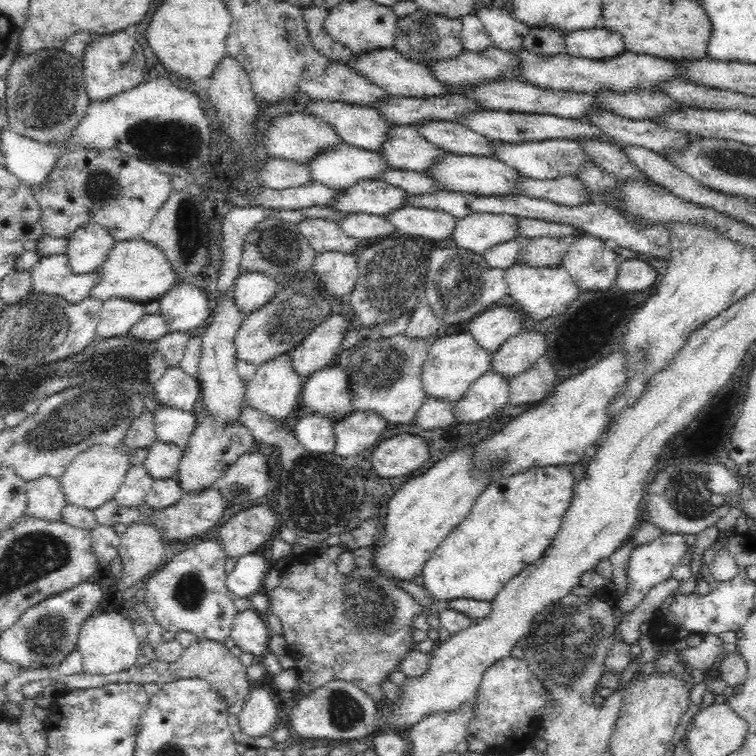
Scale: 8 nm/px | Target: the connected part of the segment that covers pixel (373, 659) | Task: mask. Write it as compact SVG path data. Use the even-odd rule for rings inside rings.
M341 542L336 546L310 549L302 555L293 556L291 561L286 564L281 571L280 584L278 584L278 586L273 590L267 590L265 592L265 595L268 596L269 600L269 613L272 615L275 614L280 618L283 637L286 639L285 654L288 654L288 656L293 658L295 667L299 672L299 691L302 695L308 695L310 692L314 692L314 690L318 690L318 688L326 686L326 684L333 680L345 680L358 685L358 688L361 688L367 695L370 695L370 698L373 698L374 702L378 706L390 704L391 700L386 698L386 694L384 694L384 690L382 690L382 684L384 684L384 682L388 682L388 680L390 680L390 674L399 670L400 662L402 662L404 658L408 658L408 654L410 654L412 650L417 649L417 645L414 644L414 632L412 632L412 630L414 630L414 618L422 614L422 606L418 604L418 602L416 602L408 592L399 588L398 583L395 580L382 570L378 569L377 563L374 560L374 554L376 554L376 545L348 549ZM347 550L349 550L349 552L352 553L352 556L354 556L354 564L356 565L356 568L352 570L352 574L346 574L346 576L344 576L344 574L338 570L338 556Z

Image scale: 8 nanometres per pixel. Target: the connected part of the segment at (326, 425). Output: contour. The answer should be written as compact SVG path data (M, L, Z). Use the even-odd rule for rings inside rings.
M305 415L294 426L294 437L309 452L333 453L336 445L334 423L325 416Z

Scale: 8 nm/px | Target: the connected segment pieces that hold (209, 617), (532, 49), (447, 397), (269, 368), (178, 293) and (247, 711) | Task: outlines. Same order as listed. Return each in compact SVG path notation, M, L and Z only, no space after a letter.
M202 541L191 547L178 548L172 560L146 580L144 585L145 607L162 630L174 634L192 632L198 639L222 643L230 636L233 620L239 611L232 602L234 597L227 588L226 557L217 541Z
M546 28L529 29L529 34L523 39L523 48L536 56L558 56L558 54L564 56L567 54L566 37L560 31Z
M465 331L460 334L446 335L431 341L426 360L421 368L421 383L426 396L430 399L458 402L470 385L488 372L491 355Z
M287 355L274 358L257 367L254 376L245 382L245 404L252 410L269 416L272 421L282 422L292 414L303 380L304 378L294 372Z
M180 282L158 301L158 313L166 319L169 332L188 332L208 320L206 292L186 282Z
M256 687L249 692L238 716L239 732L251 738L270 735L277 726L278 706L270 690Z

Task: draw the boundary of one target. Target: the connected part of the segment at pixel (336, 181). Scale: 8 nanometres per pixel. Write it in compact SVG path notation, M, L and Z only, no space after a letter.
M340 144L328 148L318 158L308 162L312 167L314 181L320 181L334 188L352 188L358 182L373 181L386 172L394 170L392 164L380 152Z

